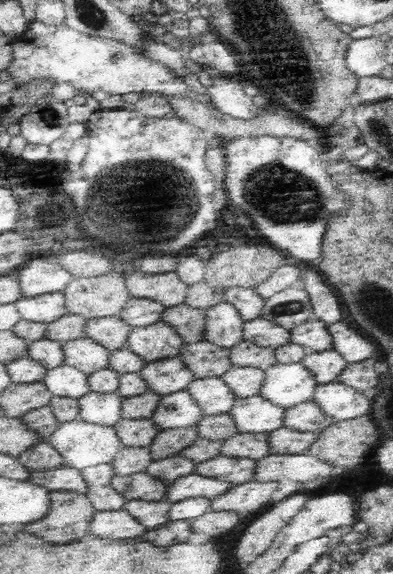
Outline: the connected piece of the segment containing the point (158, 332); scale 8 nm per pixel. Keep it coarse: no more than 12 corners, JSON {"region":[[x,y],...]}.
{"region":[[162,320],[133,328],[127,348],[149,363],[180,355],[179,331]]}

